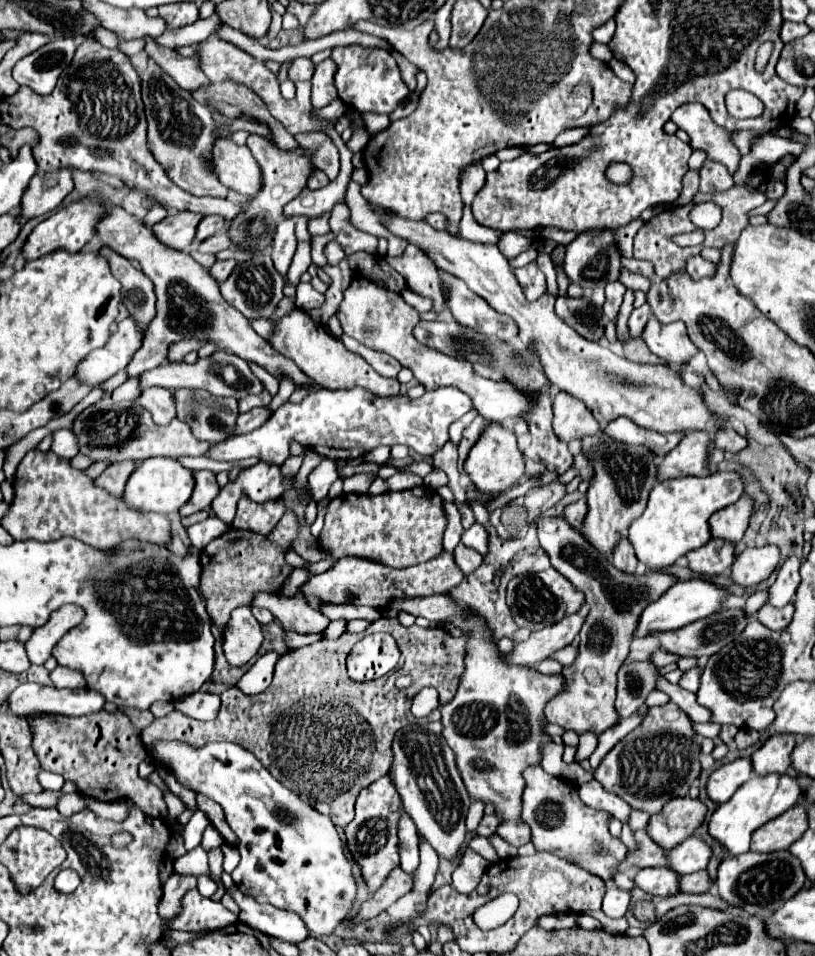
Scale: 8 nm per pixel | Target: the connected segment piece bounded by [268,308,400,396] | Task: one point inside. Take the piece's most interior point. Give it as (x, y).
(319, 355)

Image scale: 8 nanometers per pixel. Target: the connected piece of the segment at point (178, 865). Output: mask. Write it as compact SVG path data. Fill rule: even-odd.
M198 846L196 850L188 852L186 856L174 860L174 874L194 874L200 876L202 872L208 874L208 856L206 852Z

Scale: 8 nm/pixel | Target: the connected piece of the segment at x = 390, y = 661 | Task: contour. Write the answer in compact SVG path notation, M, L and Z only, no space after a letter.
M370 634L348 654L348 674L354 680L374 680L396 668L400 650L390 634Z

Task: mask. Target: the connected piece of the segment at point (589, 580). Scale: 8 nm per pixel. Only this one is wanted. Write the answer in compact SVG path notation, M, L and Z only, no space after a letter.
M538 518L536 524L540 546L550 556L552 566L562 572L580 592L584 592L588 604L588 618L580 630L578 656L570 666L562 668L564 688L546 704L544 714L550 724L558 724L564 730L576 732L578 736L584 732L600 736L620 720L614 708L616 672L628 656L628 644L634 638L640 614L678 580L662 570L650 570L636 576L614 568L614 564L610 564L610 560L564 518Z

